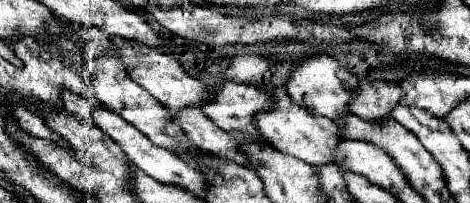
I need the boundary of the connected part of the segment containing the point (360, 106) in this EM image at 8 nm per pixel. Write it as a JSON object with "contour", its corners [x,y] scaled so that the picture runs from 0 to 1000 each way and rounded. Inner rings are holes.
{"contour":[[[768,389],[768,438],[747,507],[747,557],[781,586],[781,606],[798,606],[798,586],[832,586],[832,547],[853,488],[857,448],[849,448],[849,419]]]}

